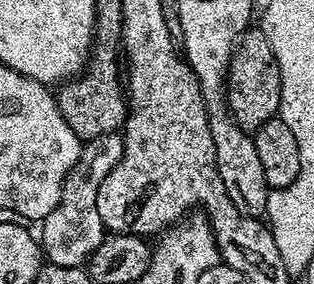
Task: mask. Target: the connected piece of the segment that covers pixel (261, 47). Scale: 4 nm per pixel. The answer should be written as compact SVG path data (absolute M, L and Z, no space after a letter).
M250 27L241 35L236 50L232 52L228 68L228 106L244 133L256 134L258 127L277 116L282 99L282 79L278 71L278 59L274 59L274 47L266 39L264 30Z

